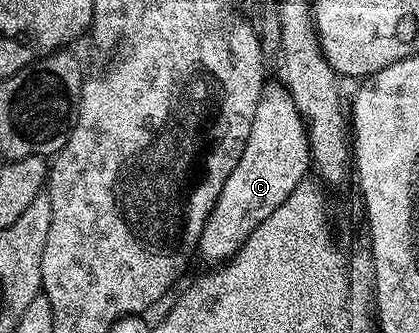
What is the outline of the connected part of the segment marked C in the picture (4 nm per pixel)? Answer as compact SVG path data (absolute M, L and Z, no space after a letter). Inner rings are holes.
M264 82L239 164L235 166L233 173L229 173L211 216L203 226L197 248L198 258L206 264L210 259L224 259L236 255L241 245L245 245L249 233L253 233L253 229L257 229L257 225L261 225L261 221L265 221L265 217L269 217L269 213L273 213L273 209L277 209L277 205L281 205L285 197L289 197L289 193L293 193L293 189L297 189L297 185L308 178L307 170L310 172L312 167L311 146L307 140L307 124L303 121L303 114L299 112L290 91L282 82Z

